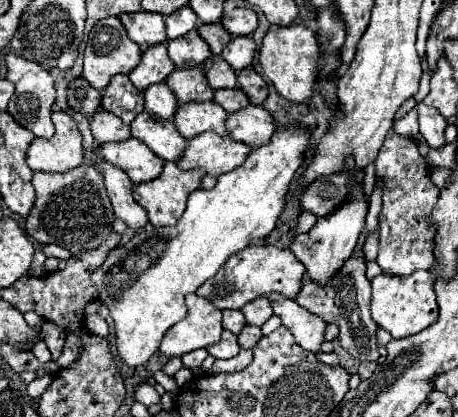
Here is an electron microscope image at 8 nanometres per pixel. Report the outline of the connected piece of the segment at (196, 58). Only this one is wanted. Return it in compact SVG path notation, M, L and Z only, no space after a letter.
M193 30L193 32L189 32L189 34L181 36L181 38L169 40L167 50L169 50L169 58L173 60L173 64L177 68L201 66L211 56L209 44L205 44L201 40L197 30Z

